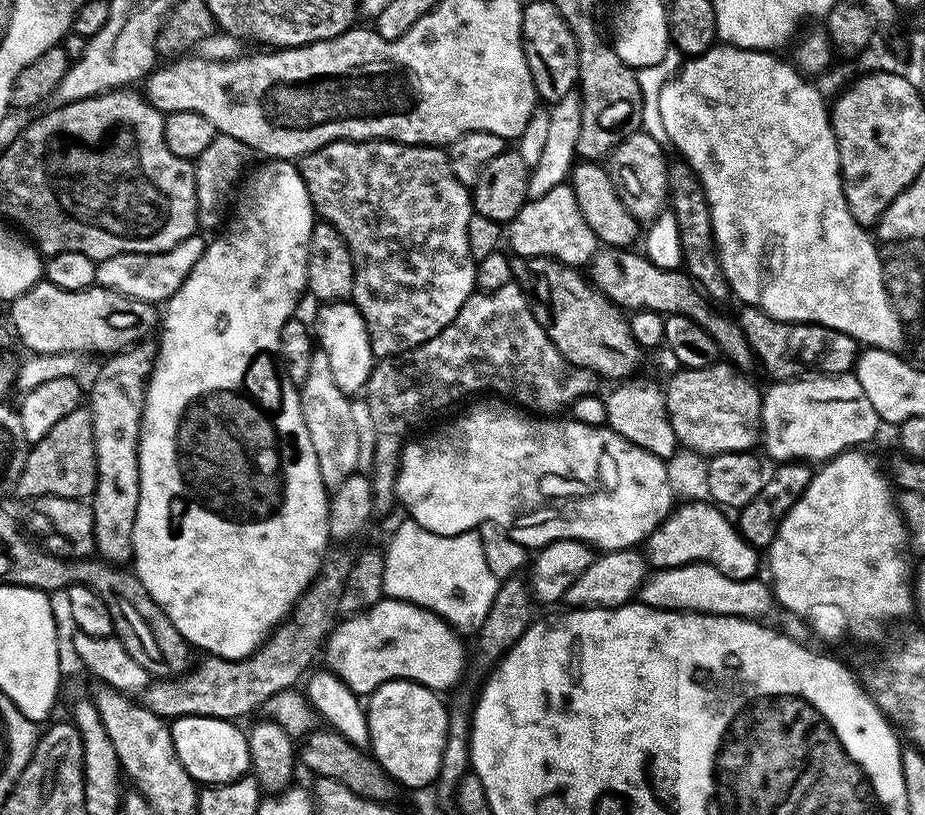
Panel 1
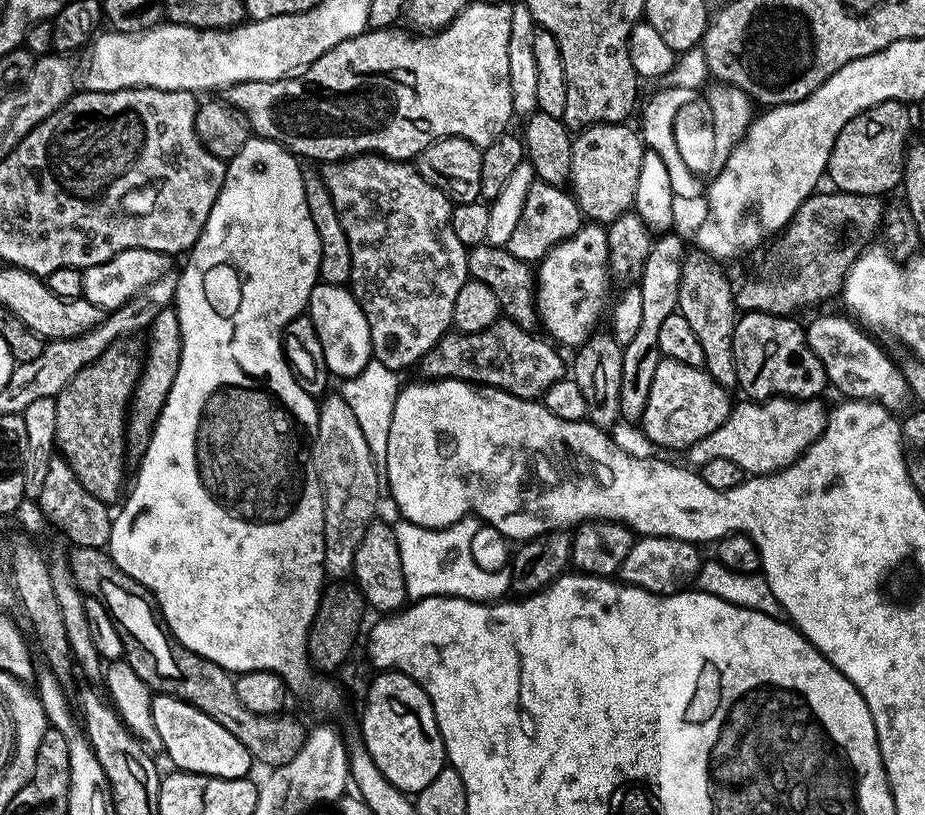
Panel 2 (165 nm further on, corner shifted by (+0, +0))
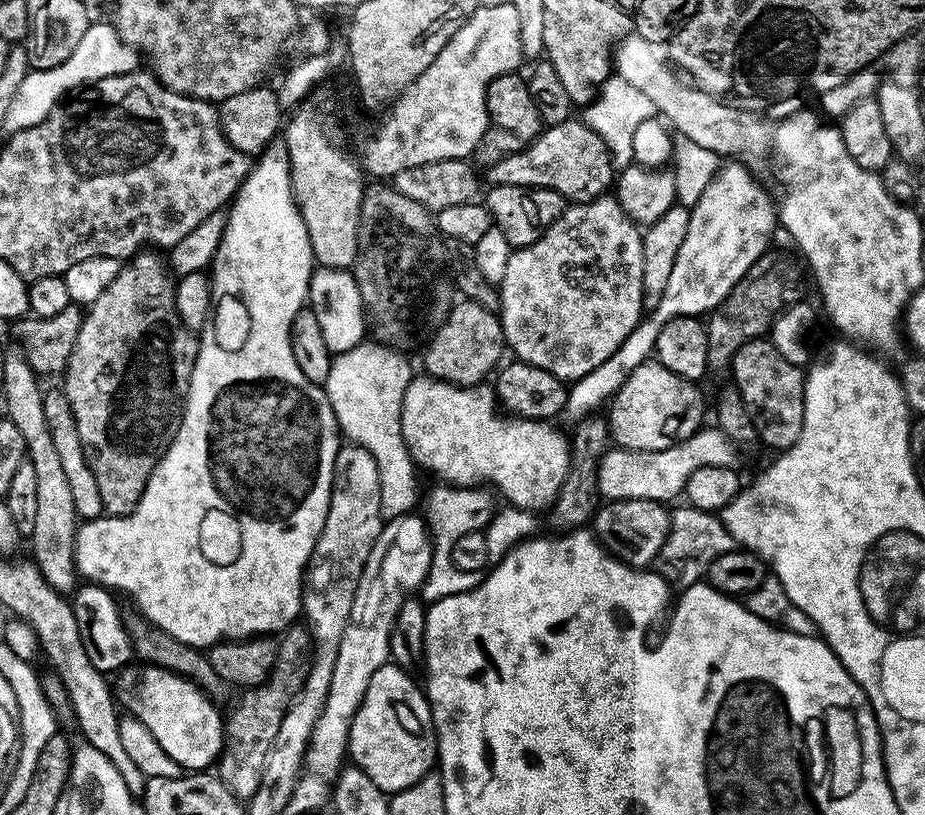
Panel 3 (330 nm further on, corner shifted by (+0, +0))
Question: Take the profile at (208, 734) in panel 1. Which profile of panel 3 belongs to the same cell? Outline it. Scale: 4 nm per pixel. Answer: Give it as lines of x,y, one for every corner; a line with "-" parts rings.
143,662
128,666
119,673
114,692
118,704
127,715
138,718
150,734
158,741
158,746
178,762
184,770
208,770
219,761
224,748
224,726
217,705
194,682
184,676
174,674
165,668

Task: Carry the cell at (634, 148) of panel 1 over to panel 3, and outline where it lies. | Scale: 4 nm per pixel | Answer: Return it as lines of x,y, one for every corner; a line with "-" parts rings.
573,118
561,124
549,124
527,146
521,146
518,154
502,158
486,169
488,184
492,186
522,186
523,188
549,188
568,202
583,202
605,195
614,184
614,165
607,144
583,119

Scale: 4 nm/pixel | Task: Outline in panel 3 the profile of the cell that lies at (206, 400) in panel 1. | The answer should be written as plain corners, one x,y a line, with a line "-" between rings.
273,142
259,153
258,159
249,167
247,178
240,184
226,212
224,233
210,265
212,314
199,337
200,349
190,378
188,398
184,401
184,417
180,419
174,442
154,466
146,482
146,490
130,515
105,514
96,520
83,521
76,529
74,551
77,573
85,581
98,584
102,588
115,590
117,593
125,592
140,607
139,615
143,619
191,648
207,650
221,640
246,640
282,634
302,616
308,559
312,557
314,546
324,529
332,493
334,458
342,443
342,433
337,427
334,410
325,389
310,382
310,378
306,378
306,374
298,370
298,362
294,362
294,350
290,350
290,322
294,322
294,314
298,314
298,310
305,307
313,271
310,238
306,234
306,224
300,217
300,207
292,196
288,151
282,142

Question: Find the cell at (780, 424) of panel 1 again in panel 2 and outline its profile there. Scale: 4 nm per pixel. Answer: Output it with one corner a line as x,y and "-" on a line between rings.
776,396
772,400
737,403
732,412
714,430
687,449
687,463
692,466
704,464
710,458
726,458
742,466
746,474
771,476
793,464
806,449
823,434
828,425
829,409
824,408
823,399
790,400
787,396

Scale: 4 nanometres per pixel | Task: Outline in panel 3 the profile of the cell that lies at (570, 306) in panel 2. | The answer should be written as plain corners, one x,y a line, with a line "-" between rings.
605,194
593,200
569,203
563,214
536,241
530,246
515,249
510,253
506,262
506,274
502,274
502,282
498,286
500,294
498,315
504,331
504,342
510,349
511,355
513,352
516,355
513,357
517,361
533,364
542,370
550,370
550,374
554,374
565,382
578,381
586,374
593,372
598,366
602,366
602,362
606,362
606,358
610,358
610,354
614,354
614,350
618,350
618,346
622,346
622,342
626,342
626,338
640,323
642,313
645,311
644,291
642,290
642,246
637,240
641,232
641,225
633,222
626,214
626,210
622,210
615,195

